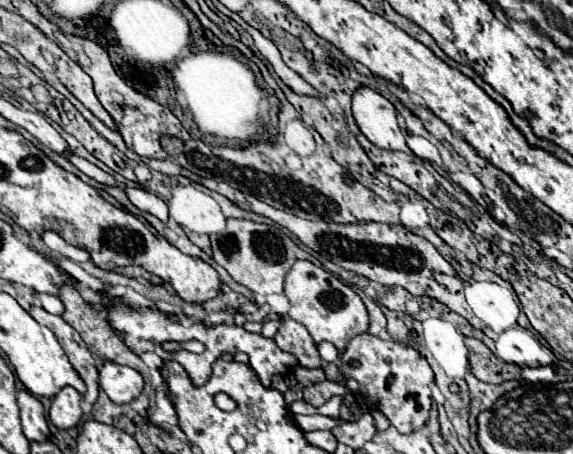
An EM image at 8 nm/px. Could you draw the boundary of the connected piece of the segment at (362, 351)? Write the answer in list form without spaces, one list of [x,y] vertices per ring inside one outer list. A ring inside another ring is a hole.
[[[360,333],[350,339],[346,351],[340,355],[340,369],[346,377],[358,381],[360,393],[368,407],[384,413],[400,433],[410,435],[428,423],[434,403],[430,391],[434,373],[418,349],[392,339],[384,341],[376,335]]]

